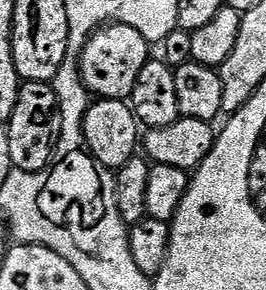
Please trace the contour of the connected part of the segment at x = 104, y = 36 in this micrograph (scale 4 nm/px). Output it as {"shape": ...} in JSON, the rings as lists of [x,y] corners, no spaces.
{"shape":[[[110,23],[97,30],[85,50],[79,54],[81,81],[88,87],[90,94],[107,101],[125,101],[132,98],[135,91],[135,79],[139,71],[150,61],[150,38],[144,33],[135,31],[130,25]]]}

